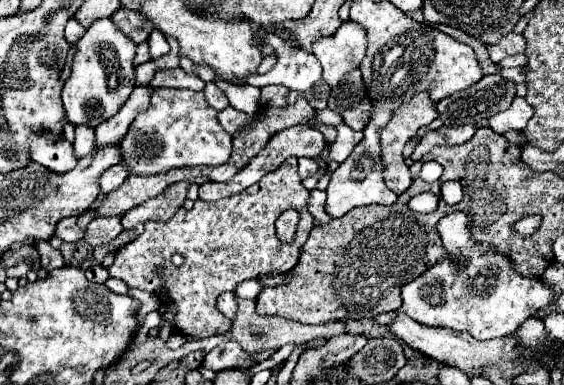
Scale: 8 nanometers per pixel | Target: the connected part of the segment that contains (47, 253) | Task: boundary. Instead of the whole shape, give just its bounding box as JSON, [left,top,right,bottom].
[35,240,65,272]

